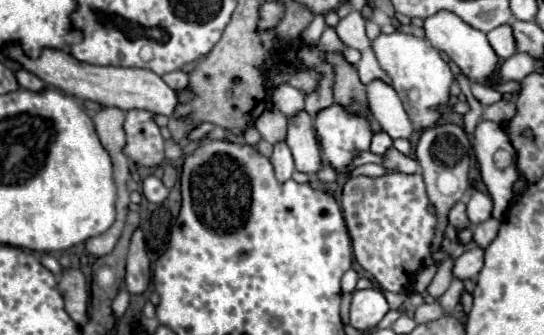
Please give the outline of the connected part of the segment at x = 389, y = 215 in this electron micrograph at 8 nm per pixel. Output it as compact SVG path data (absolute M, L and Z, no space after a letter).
M384 174L378 178L352 176L342 194L342 212L352 238L352 248L358 264L378 282L382 290L404 292L414 286L418 272L424 268L424 260L432 254L432 240L438 228L438 220L428 212L430 200L426 196L424 180L420 174Z

